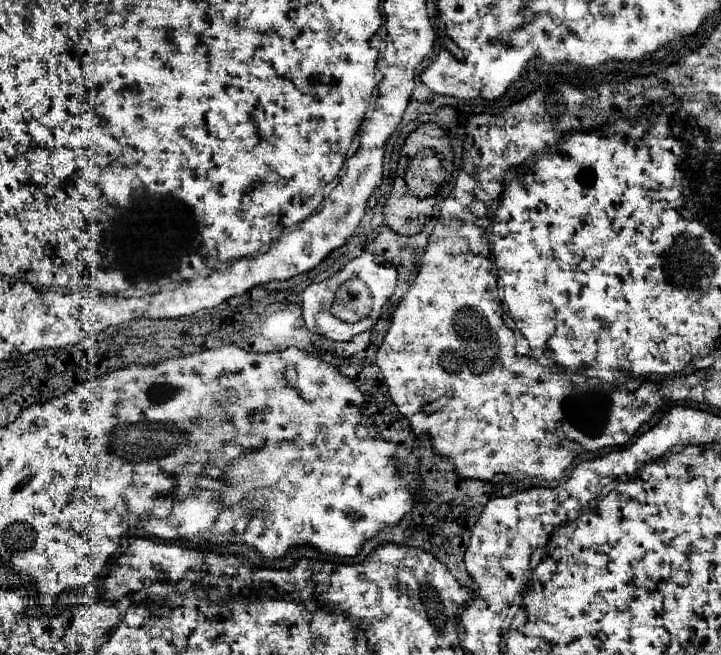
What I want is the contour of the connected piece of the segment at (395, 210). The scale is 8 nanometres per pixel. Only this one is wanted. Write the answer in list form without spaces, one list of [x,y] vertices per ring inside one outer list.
[[[403,175],[395,177],[395,185],[391,189],[391,195],[383,207],[387,225],[399,233],[399,235],[417,235],[425,223],[431,219],[435,205],[435,197],[419,199],[415,197],[405,181]]]

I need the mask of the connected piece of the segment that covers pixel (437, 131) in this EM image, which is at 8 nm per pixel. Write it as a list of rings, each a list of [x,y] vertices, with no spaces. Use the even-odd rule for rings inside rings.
[[[423,123],[413,133],[409,133],[409,137],[403,143],[401,157],[409,159],[409,157],[417,155],[423,147],[435,149],[439,153],[439,157],[447,159],[447,167],[451,167],[453,149],[451,149],[451,143],[449,143],[447,135],[443,133],[443,129],[439,125],[435,125],[435,123]]]

